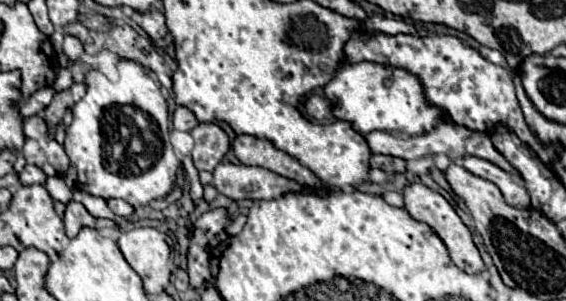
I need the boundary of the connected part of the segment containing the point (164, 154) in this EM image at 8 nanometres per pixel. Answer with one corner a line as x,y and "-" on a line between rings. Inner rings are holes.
133,60
117,64
115,80
93,70
85,78
85,84
87,94
73,106
73,122
63,144
71,164
77,170
79,188
101,198
121,198
133,208
147,206
155,198
165,198
173,190
181,162
169,142
169,110
159,84
153,82
147,76
147,70

